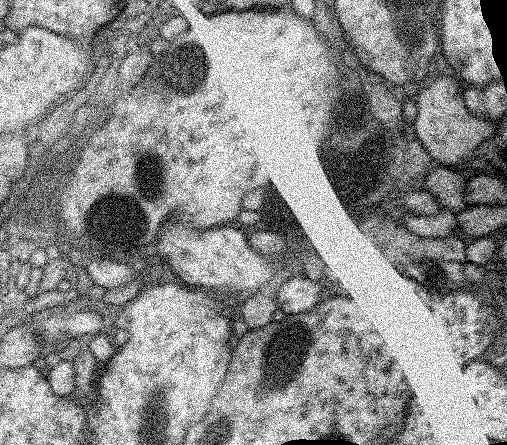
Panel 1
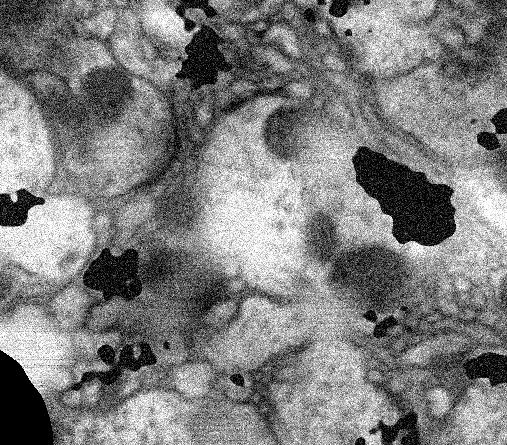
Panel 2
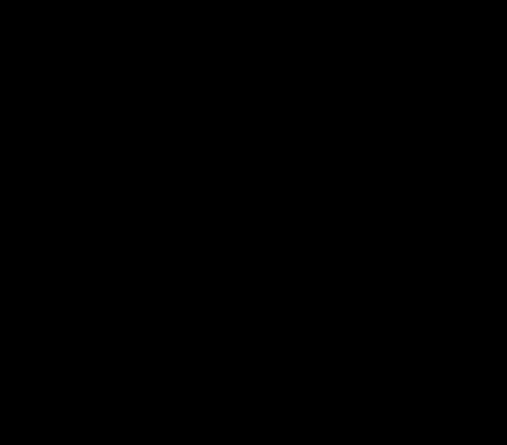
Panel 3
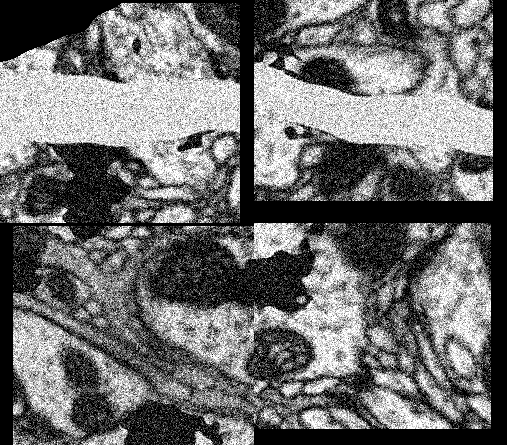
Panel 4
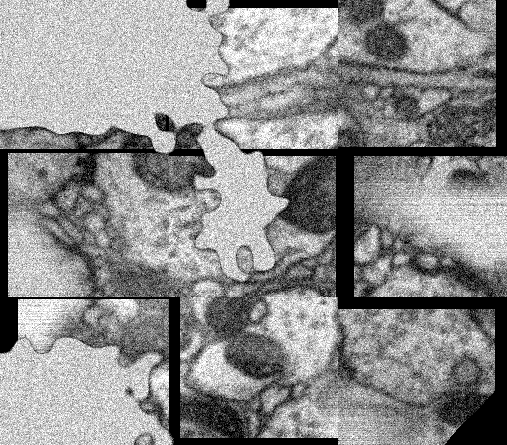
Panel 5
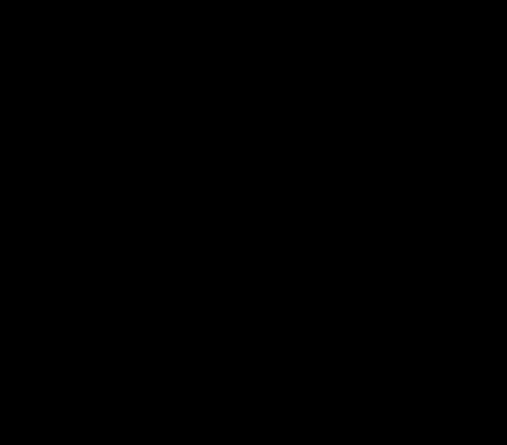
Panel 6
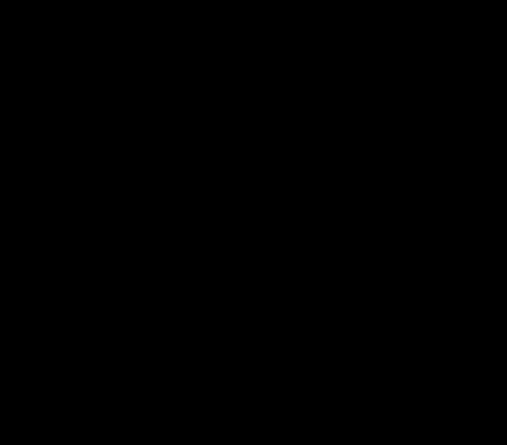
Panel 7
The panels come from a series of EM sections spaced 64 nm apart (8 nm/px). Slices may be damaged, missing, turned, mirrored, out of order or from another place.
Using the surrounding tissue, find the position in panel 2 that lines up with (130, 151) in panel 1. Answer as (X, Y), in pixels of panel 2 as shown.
(339, 206)

